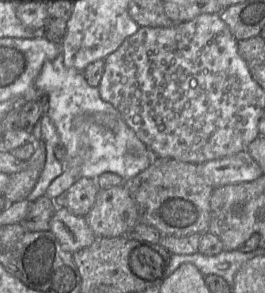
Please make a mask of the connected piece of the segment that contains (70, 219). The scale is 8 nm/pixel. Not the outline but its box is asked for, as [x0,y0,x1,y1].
[49,206,96,254]

